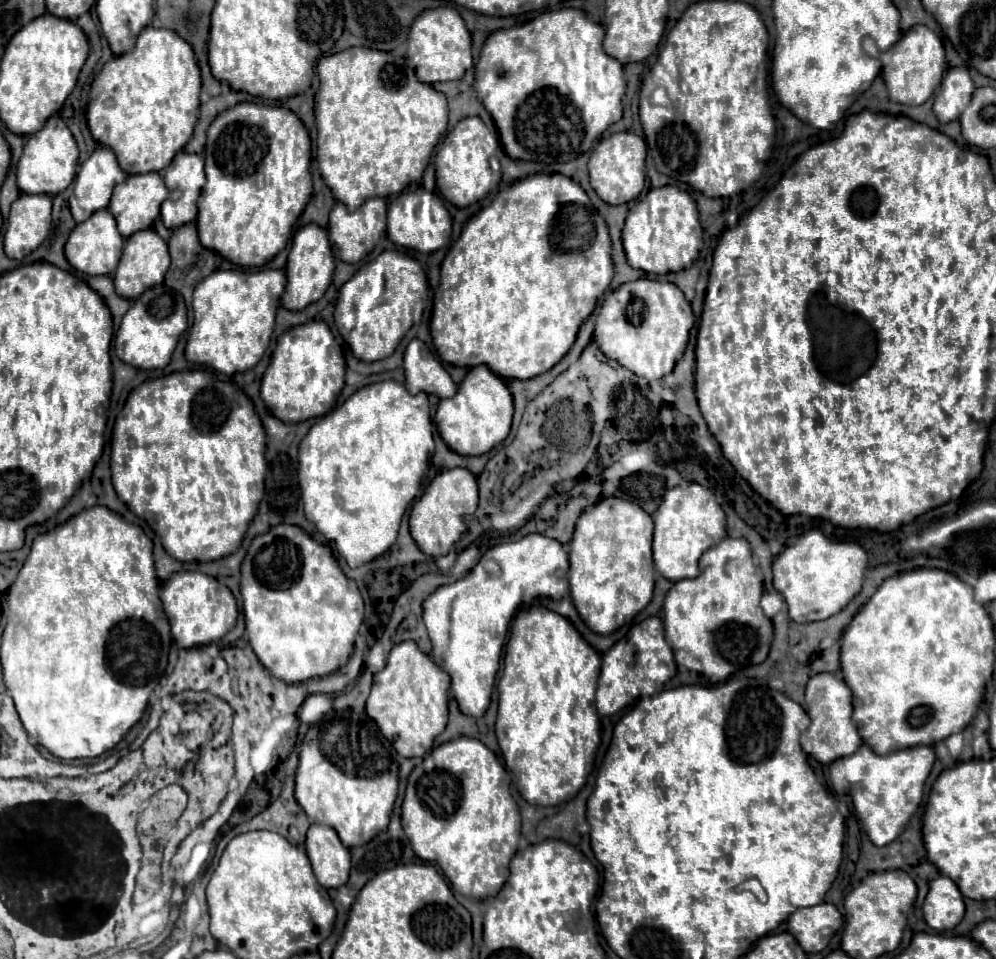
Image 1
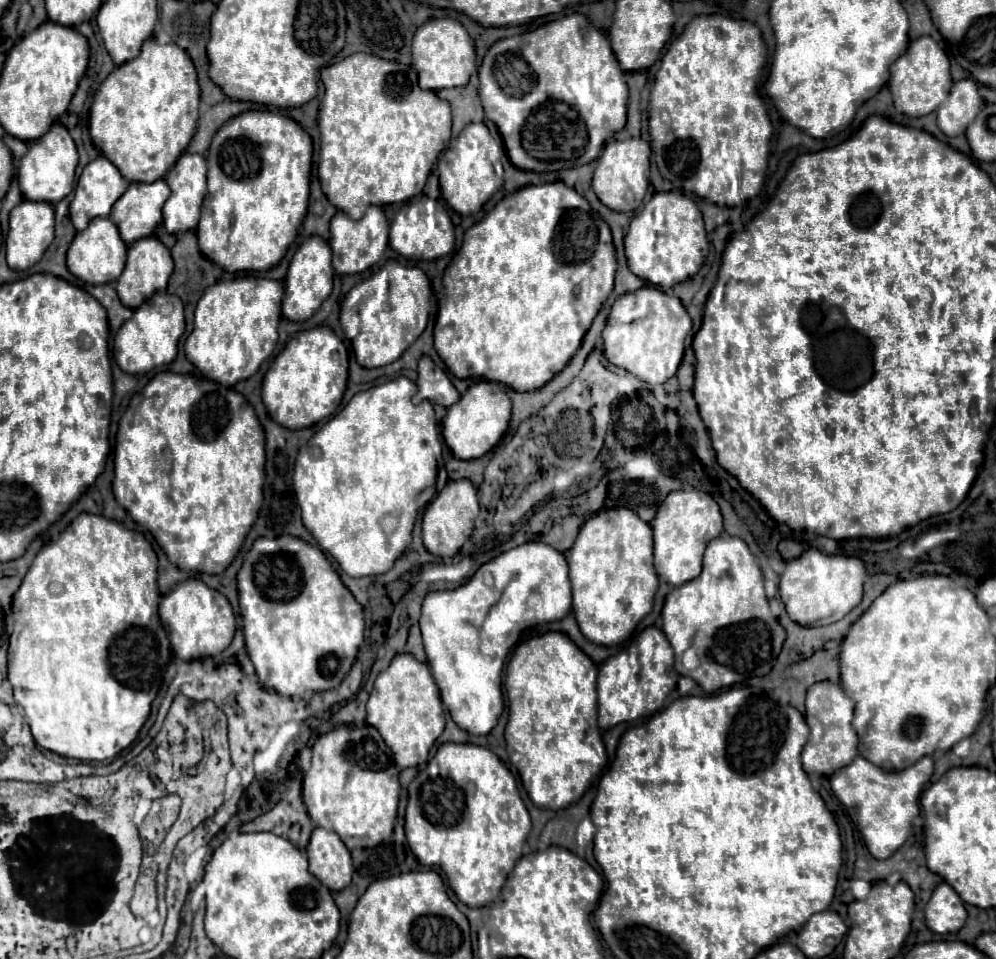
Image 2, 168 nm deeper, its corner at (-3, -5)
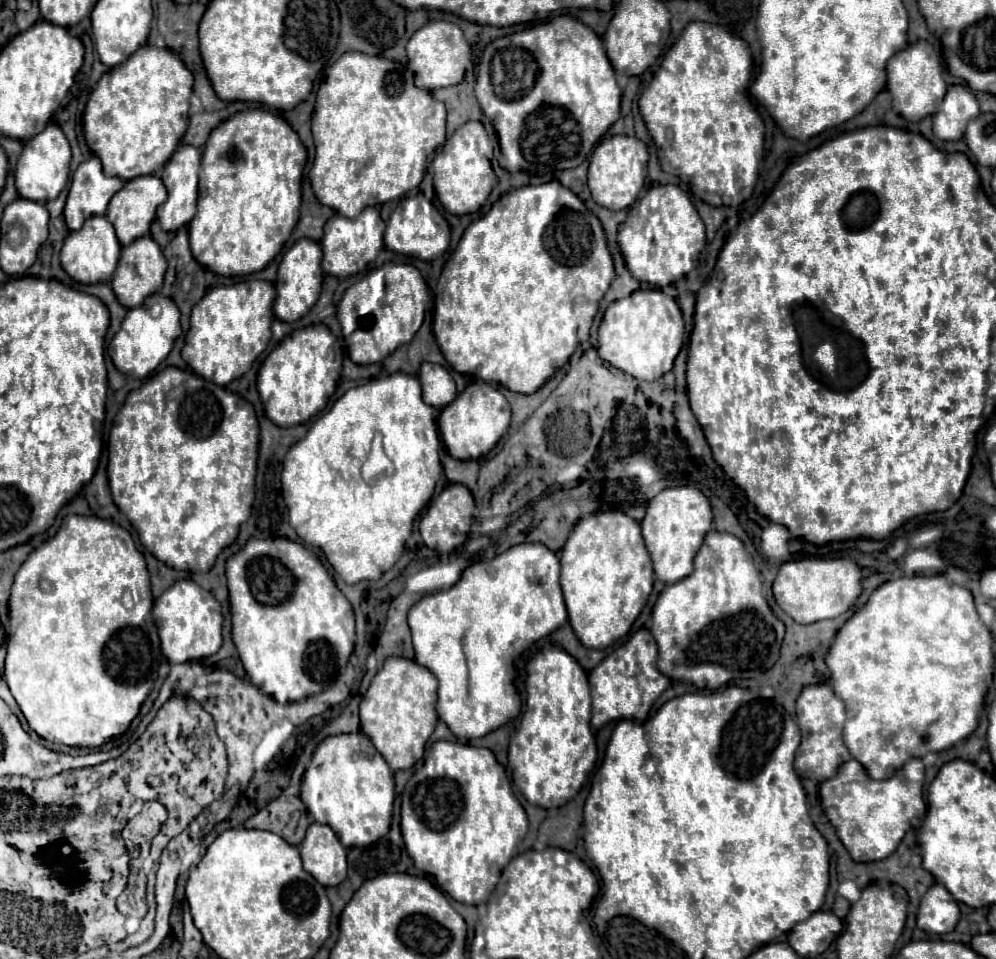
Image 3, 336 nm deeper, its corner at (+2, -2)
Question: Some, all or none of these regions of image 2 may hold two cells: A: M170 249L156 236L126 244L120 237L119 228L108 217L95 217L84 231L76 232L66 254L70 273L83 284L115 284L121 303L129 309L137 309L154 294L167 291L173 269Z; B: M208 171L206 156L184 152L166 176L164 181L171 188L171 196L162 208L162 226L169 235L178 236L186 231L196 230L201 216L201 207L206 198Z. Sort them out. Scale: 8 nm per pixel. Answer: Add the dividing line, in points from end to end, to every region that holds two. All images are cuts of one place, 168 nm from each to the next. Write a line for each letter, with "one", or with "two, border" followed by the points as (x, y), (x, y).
A: two, border (128, 244), (125, 264), (115, 283)
B: one

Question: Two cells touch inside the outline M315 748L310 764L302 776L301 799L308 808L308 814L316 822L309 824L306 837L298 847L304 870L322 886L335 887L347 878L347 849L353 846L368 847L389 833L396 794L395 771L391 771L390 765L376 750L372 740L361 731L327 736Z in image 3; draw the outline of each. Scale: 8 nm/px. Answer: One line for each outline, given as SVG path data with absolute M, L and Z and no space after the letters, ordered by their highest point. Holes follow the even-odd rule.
M364 732L331 735L313 751L302 776L301 799L308 814L334 830L344 849L379 842L389 833L395 800L394 773Z
M309 824L305 836L298 846L304 870L322 886L339 886L347 878L347 849L325 824Z

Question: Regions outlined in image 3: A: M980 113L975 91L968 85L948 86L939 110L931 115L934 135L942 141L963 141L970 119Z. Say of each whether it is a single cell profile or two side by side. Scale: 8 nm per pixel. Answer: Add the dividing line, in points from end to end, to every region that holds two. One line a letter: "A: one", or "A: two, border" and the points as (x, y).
A: one

